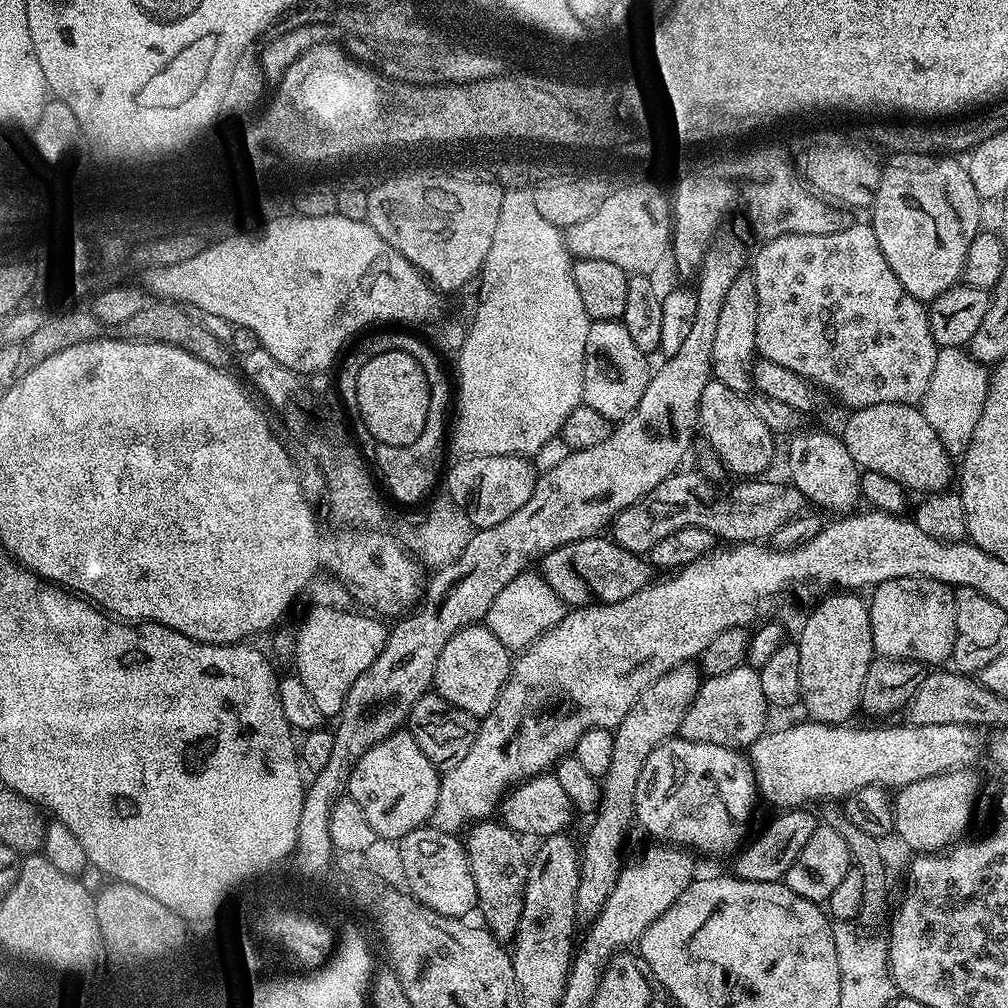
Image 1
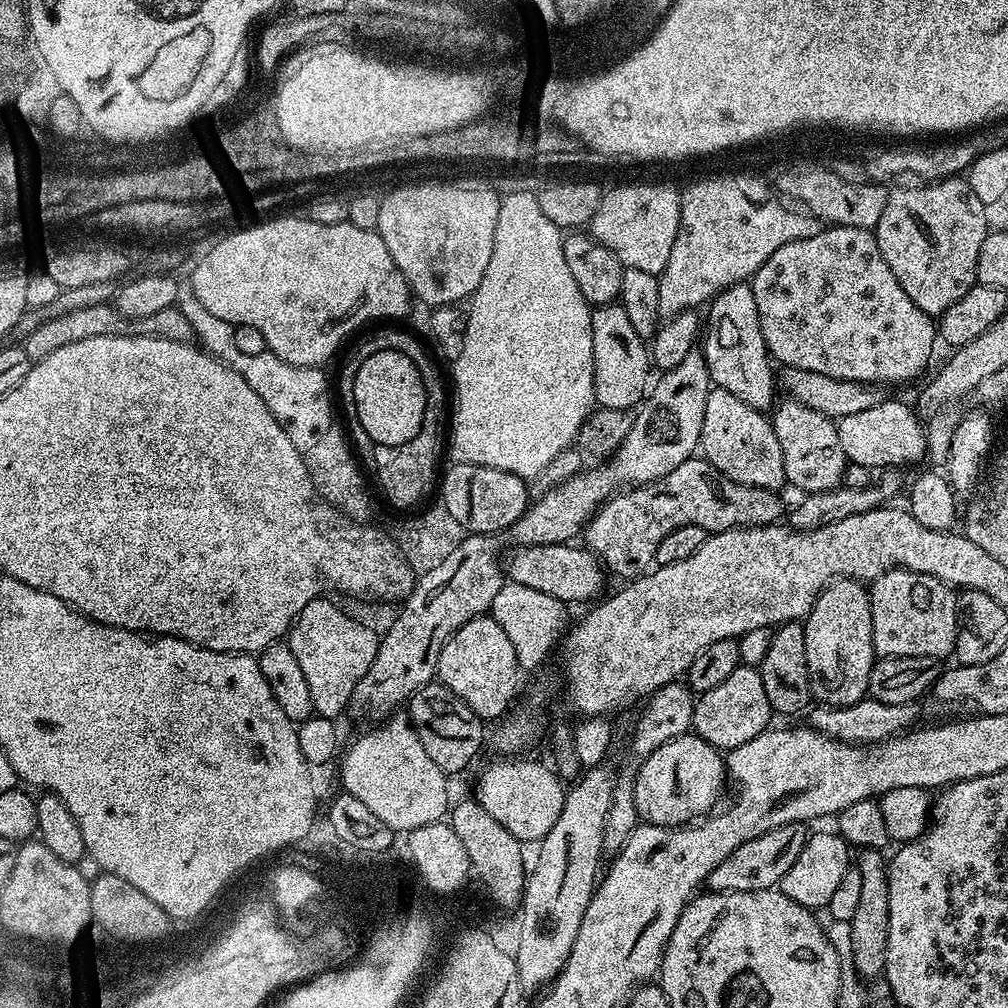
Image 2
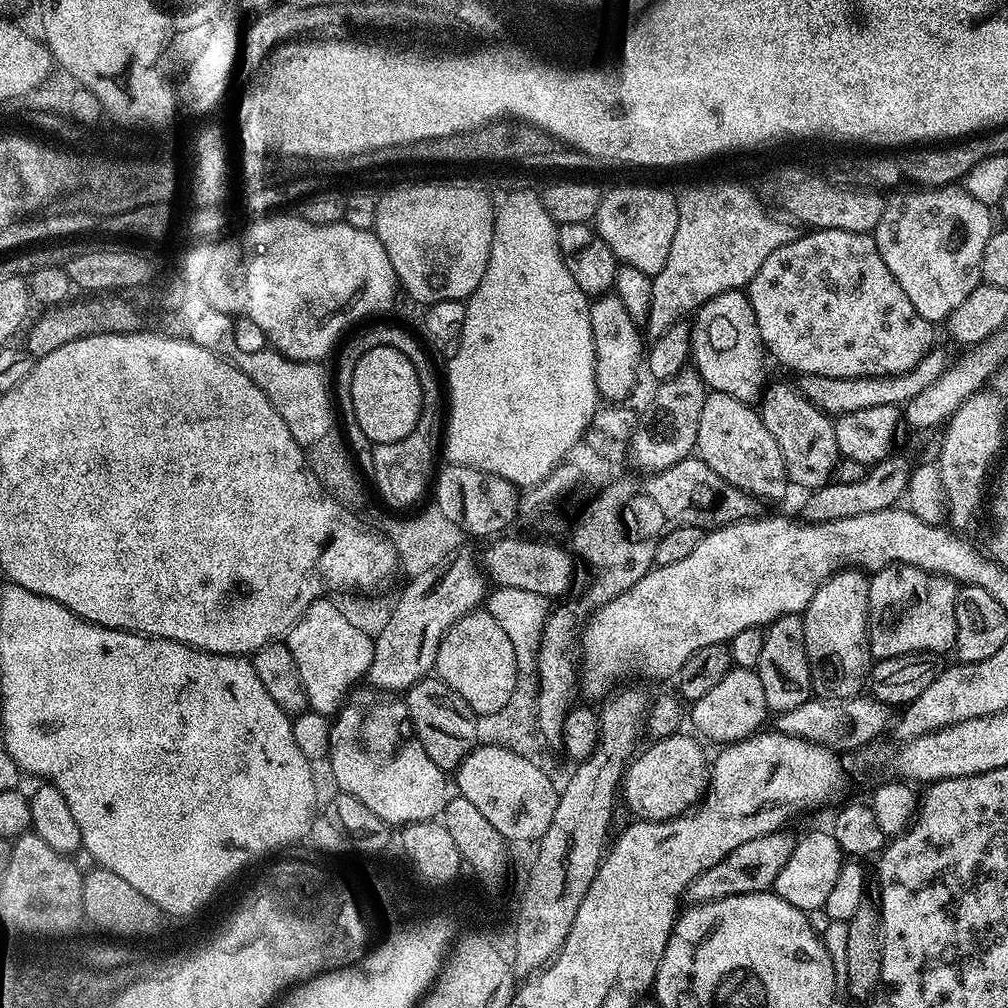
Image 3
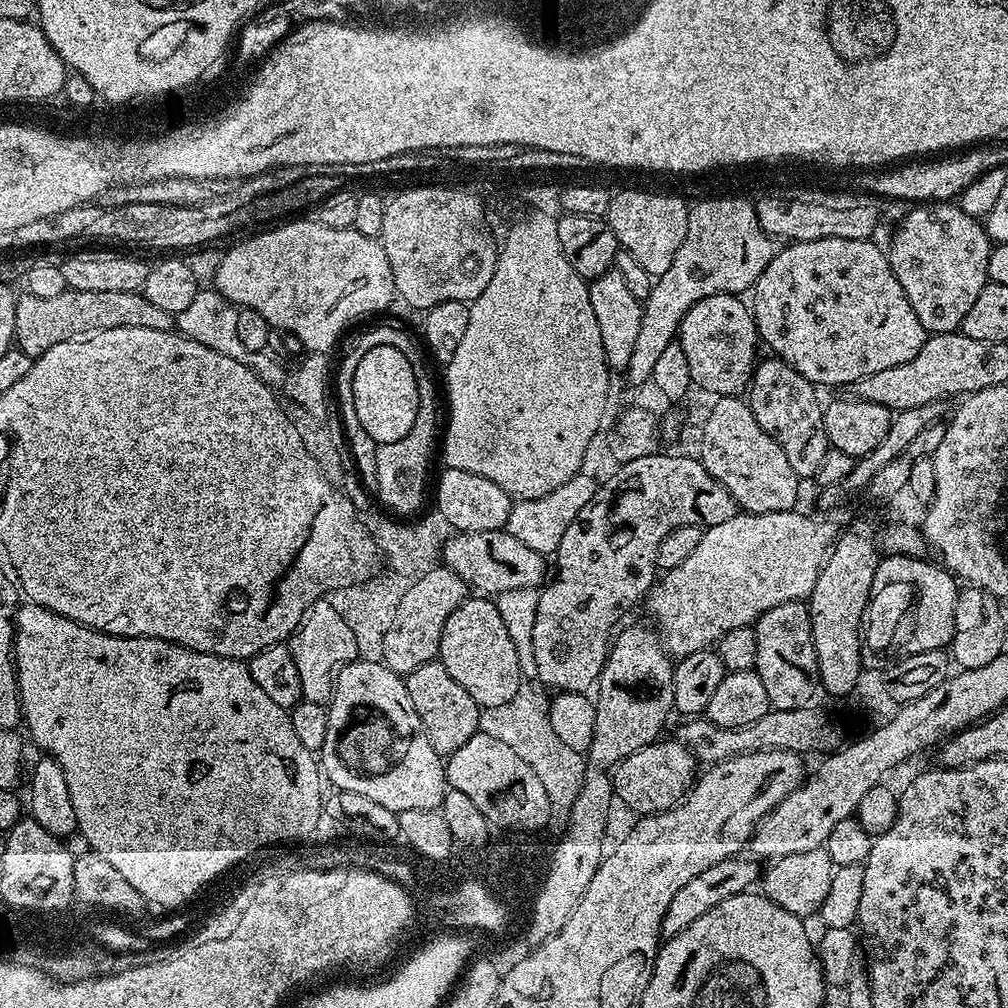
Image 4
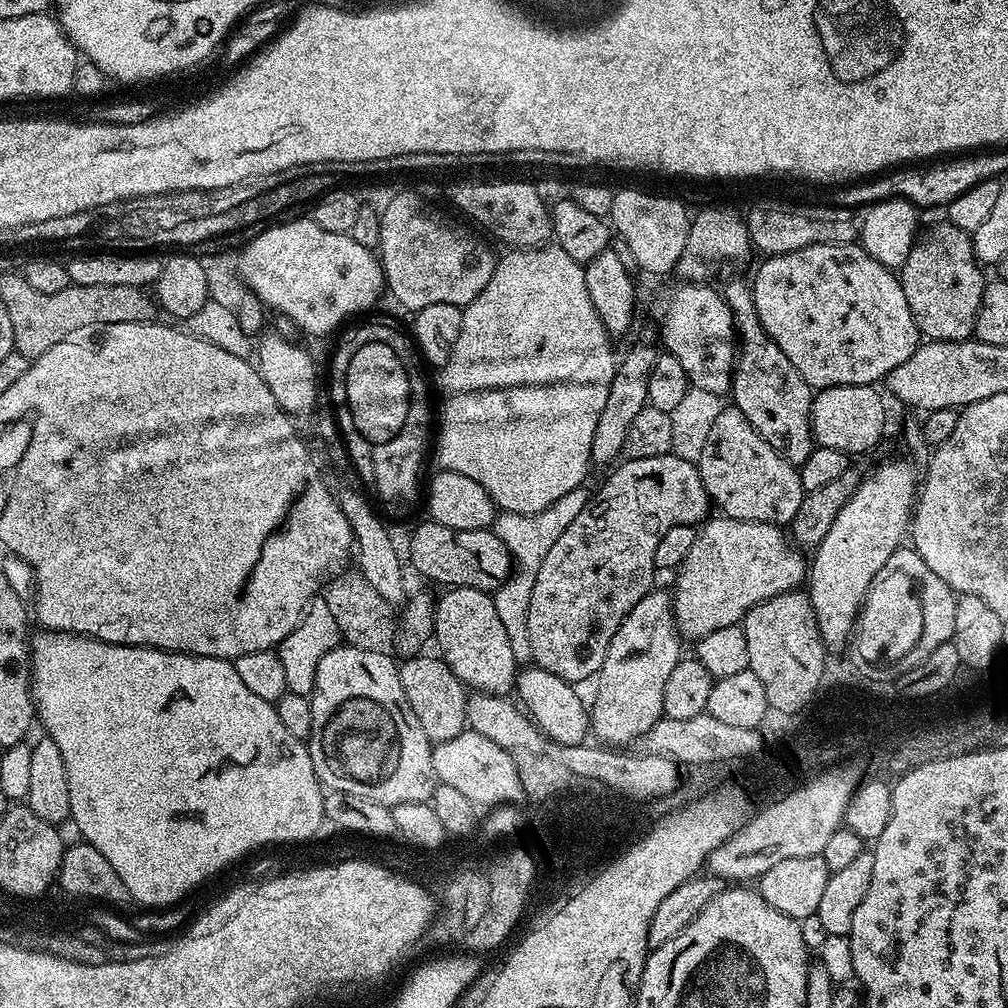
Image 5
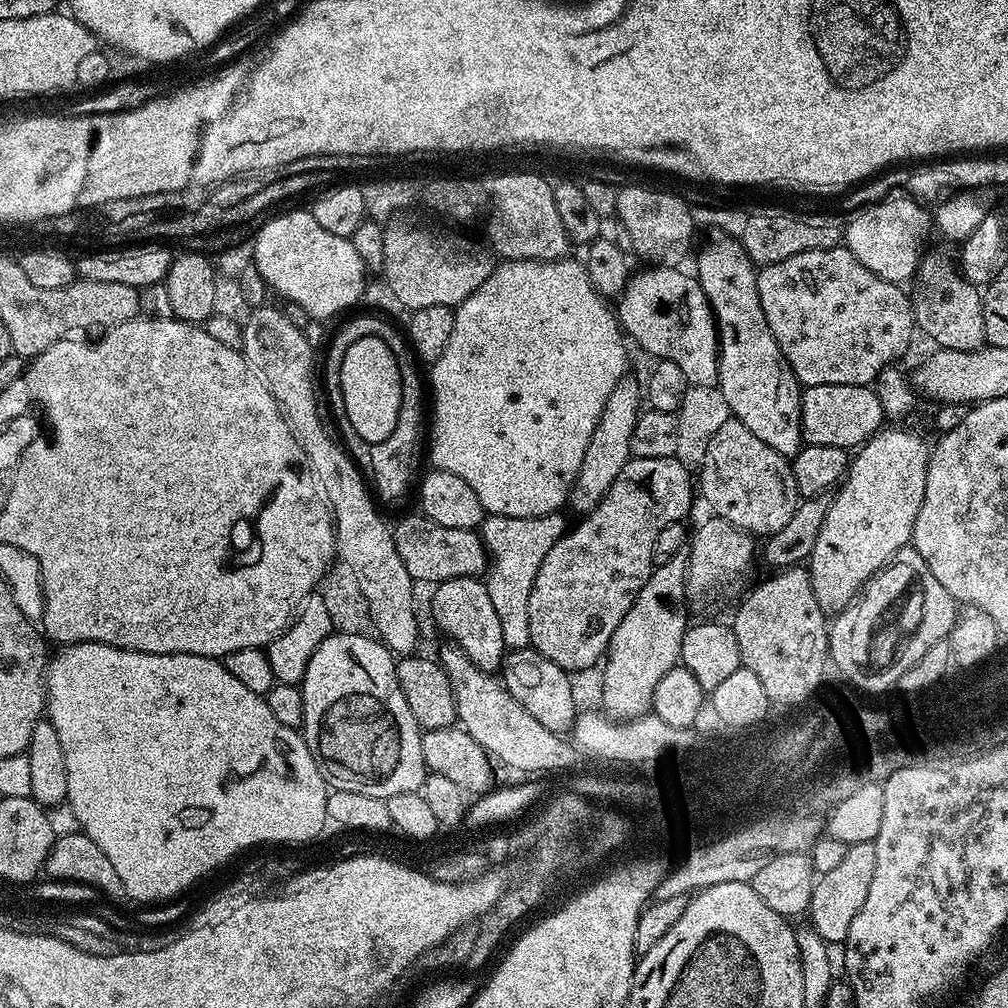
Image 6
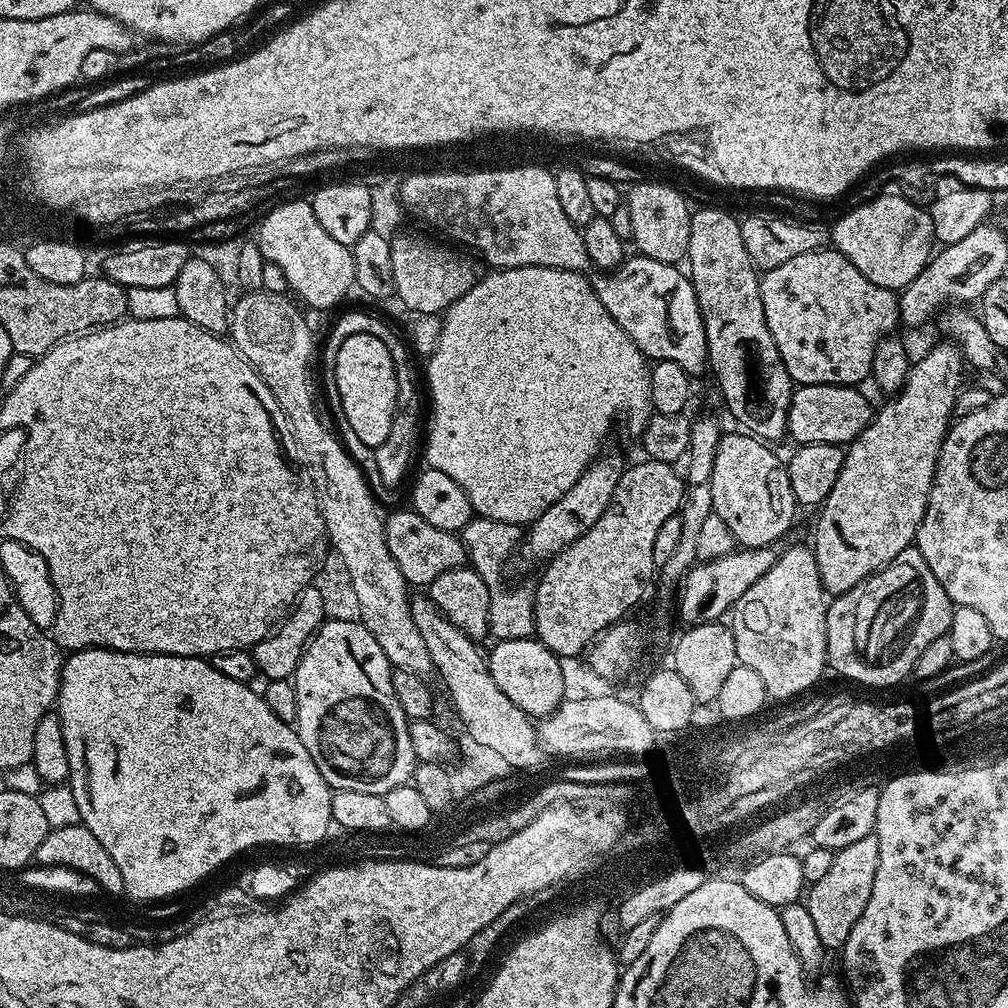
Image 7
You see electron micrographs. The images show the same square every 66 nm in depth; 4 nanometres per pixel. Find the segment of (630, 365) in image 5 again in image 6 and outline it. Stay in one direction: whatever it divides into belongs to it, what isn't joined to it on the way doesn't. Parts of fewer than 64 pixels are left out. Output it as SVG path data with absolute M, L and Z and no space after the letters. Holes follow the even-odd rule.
M625 378L614 386L610 398L606 398L606 406L598 418L598 426L594 426L594 434L590 438L590 446L586 446L586 454L582 454L582 466L568 494L567 507L573 508L576 514L587 514L602 502L606 490L614 486L614 478L622 474L622 466L633 459L632 435L642 411L642 384L631 378Z

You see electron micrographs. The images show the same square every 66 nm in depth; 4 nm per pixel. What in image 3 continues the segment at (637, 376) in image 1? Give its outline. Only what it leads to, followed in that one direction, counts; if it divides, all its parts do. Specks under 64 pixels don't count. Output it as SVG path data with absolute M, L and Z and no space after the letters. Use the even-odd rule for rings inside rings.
M605 294L595 297L590 303L590 326L594 334L596 355L596 389L605 401L627 401L624 399L635 390L636 375L642 372L642 361L646 356L641 325L634 322L622 304L622 298L615 294Z

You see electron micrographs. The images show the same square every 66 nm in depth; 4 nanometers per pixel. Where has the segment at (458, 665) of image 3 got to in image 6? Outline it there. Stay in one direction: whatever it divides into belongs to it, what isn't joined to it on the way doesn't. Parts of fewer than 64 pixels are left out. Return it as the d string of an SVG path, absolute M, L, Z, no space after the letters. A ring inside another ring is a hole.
M459 576L435 585L431 592L432 616L437 626L448 635L447 639L464 651L474 666L495 673L503 665L506 649L498 614L490 603L487 583L474 576Z

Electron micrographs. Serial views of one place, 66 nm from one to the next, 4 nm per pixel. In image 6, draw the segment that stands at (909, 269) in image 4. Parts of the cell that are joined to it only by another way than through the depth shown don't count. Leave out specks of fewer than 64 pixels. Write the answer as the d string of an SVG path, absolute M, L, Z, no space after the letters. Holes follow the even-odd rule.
M925 255L914 276L916 296L912 300L912 315L920 328L933 340L936 348L950 350L978 350L985 347L982 292L963 276L955 263L944 256Z

